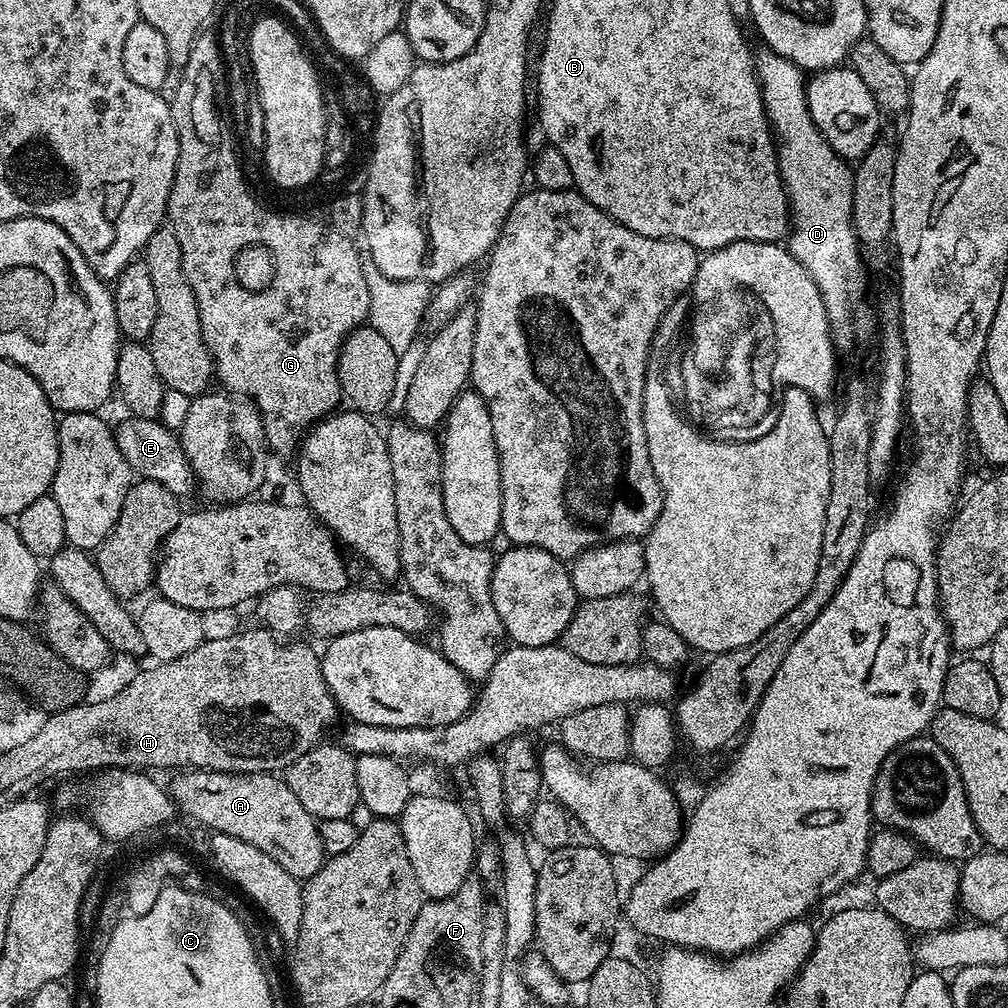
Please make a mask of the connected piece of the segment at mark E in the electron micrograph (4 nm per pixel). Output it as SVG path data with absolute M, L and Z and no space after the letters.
M127 419L122 421L120 425L115 425L114 433L118 450L122 450L122 454L131 466L133 473L137 477L153 480L166 486L166 490L170 490L175 496L187 498L191 494L192 488L194 492L198 481L196 473L192 471L190 462L180 446L177 433L160 423L159 419Z

